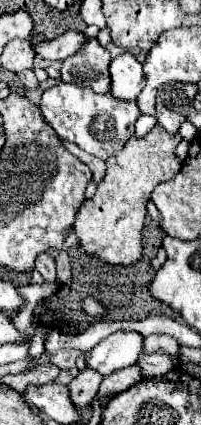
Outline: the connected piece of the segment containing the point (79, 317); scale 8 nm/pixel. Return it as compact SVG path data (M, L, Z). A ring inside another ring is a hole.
M151 222L145 226L145 254L141 260L133 266L109 266L97 258L85 256L81 248L71 248L69 258L71 258L71 268L73 268L73 278L63 284L61 290L55 292L55 298L45 300L45 312L39 318L39 324L43 328L55 328L61 332L85 332L89 324L95 324L99 320L143 320L147 316L169 316L177 318L175 312L167 304L157 302L149 294L149 284L155 276L155 268L151 260L157 256L157 250L165 238L165 232L161 232L157 222ZM87 296L93 296L99 304L107 308L105 316L89 316L83 312L83 300Z

